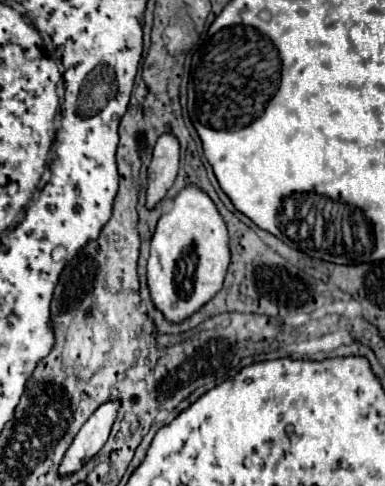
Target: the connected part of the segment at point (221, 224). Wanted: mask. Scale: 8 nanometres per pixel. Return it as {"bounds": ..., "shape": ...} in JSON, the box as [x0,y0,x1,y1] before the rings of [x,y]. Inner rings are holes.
{"bounds":[147,185,229,323],"shape":[[[195,185],[185,187],[175,197],[173,209],[159,219],[151,239],[151,253],[147,261],[147,287],[155,307],[163,313],[163,317],[169,323],[185,321],[217,295],[217,291],[223,287],[227,265],[229,265],[229,235],[223,217],[219,215],[215,203],[199,187]]]}

